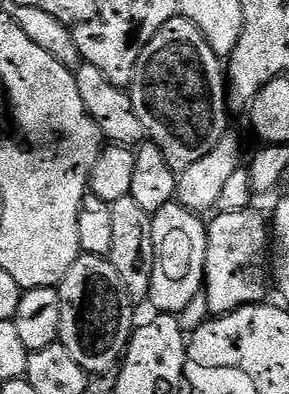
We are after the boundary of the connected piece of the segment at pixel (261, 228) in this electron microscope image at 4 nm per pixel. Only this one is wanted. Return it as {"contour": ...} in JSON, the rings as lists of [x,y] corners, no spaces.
{"contour":[[[256,208],[238,212],[220,212],[213,222],[207,223],[208,247],[206,248],[206,272],[202,293],[208,297],[209,315],[229,314],[243,306],[254,306],[265,301],[270,290],[270,226]]]}

